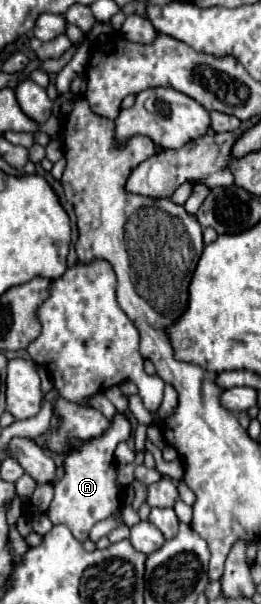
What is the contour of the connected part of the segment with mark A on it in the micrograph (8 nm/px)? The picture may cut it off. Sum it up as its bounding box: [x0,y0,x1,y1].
[46,414,130,542]

